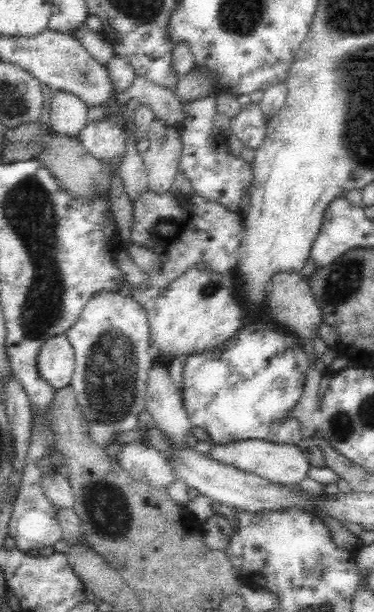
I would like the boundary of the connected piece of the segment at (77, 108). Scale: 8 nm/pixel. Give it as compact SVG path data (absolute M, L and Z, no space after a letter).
M53 90L52 98L50 98L50 127L62 137L78 138L79 132L88 124L88 109L86 103L79 96L63 90Z

